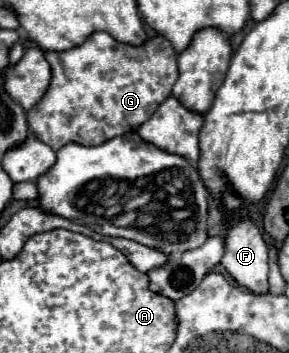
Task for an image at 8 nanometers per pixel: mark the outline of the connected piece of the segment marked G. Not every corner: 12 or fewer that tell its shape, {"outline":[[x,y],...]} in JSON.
{"outline":[[97,31],[45,53],[37,139],[99,145],[171,95],[177,53]]}

